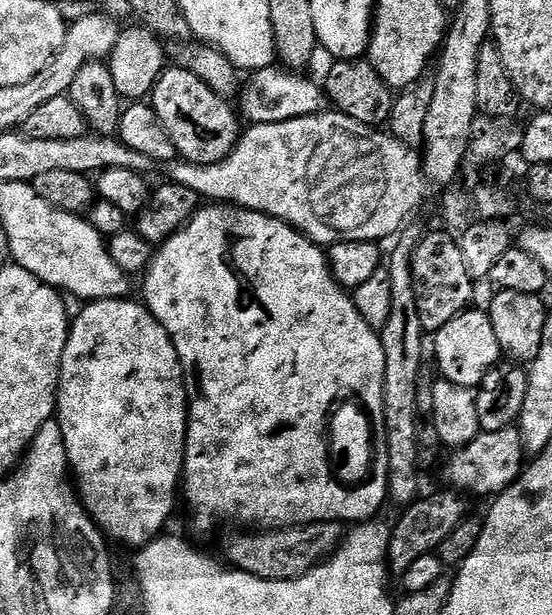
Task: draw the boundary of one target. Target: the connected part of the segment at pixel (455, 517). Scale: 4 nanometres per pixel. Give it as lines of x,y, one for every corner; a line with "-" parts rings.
446,491
435,492
432,496
424,495
414,504
408,504
402,509
403,517
391,528
391,541
387,551
387,566
392,577
402,577
403,572
409,570
409,566
413,566
417,558
421,558
421,554
438,550
441,542
449,538
449,533
457,530
462,520
467,519
469,509
463,501
466,499
458,491

